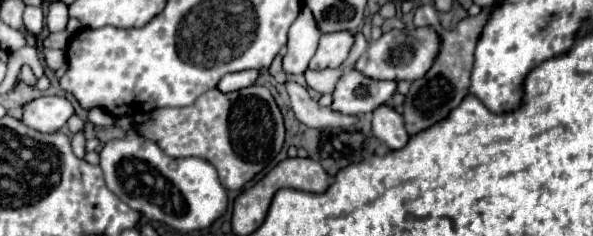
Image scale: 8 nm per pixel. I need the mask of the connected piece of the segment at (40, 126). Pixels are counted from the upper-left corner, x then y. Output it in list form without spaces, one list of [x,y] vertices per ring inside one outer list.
[[[38,97],[24,107],[22,123],[42,133],[54,133],[64,127],[72,115],[74,107],[66,97]]]

